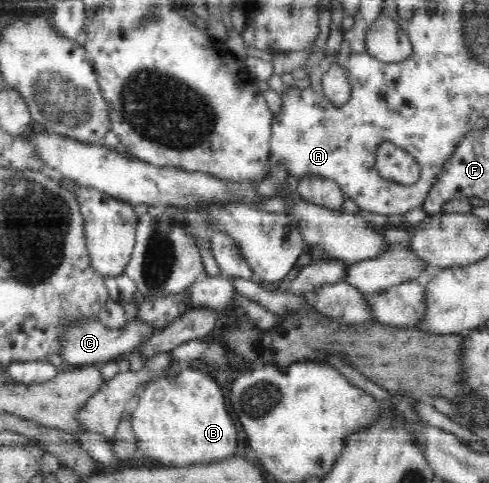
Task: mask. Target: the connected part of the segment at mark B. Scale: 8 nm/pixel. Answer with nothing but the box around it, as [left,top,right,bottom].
[128,366,237,466]

